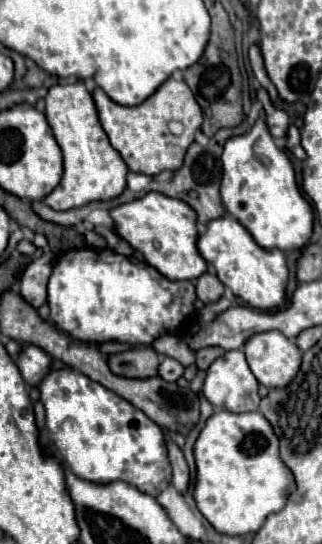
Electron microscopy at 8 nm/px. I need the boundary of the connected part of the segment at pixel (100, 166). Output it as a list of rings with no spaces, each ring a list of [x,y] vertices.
[[[83,81],[69,85],[53,85],[45,95],[45,115],[49,127],[63,151],[63,177],[61,183],[43,199],[45,205],[57,211],[83,207],[91,201],[107,201],[125,189],[127,165],[123,157],[111,147],[107,133],[103,131],[91,93]]]

